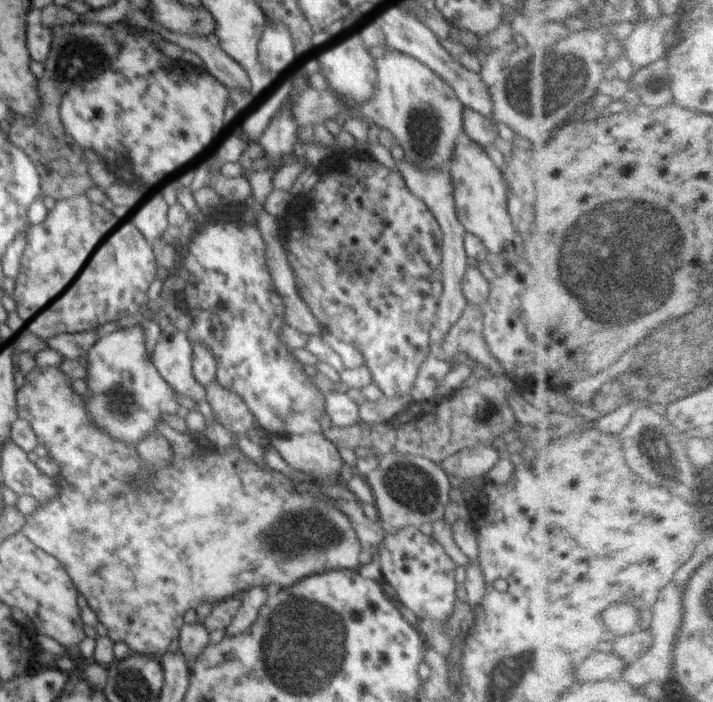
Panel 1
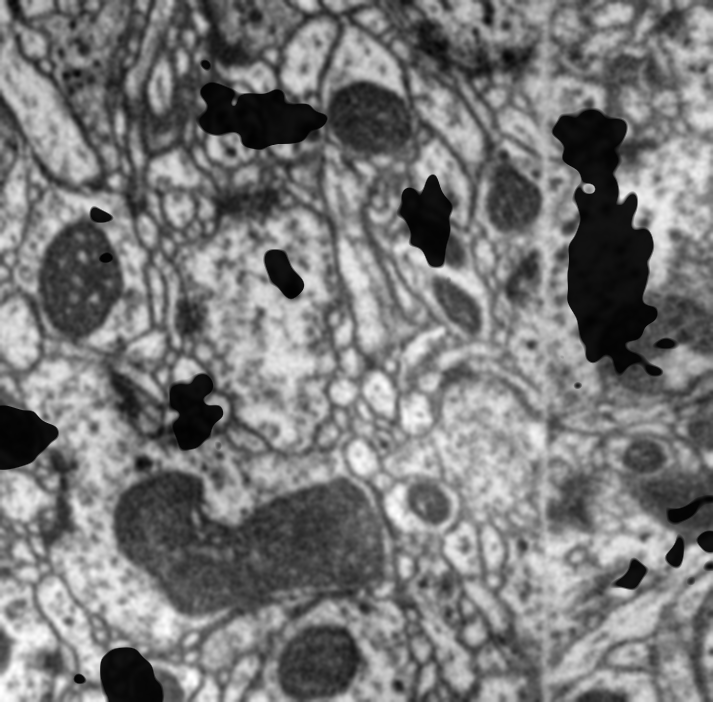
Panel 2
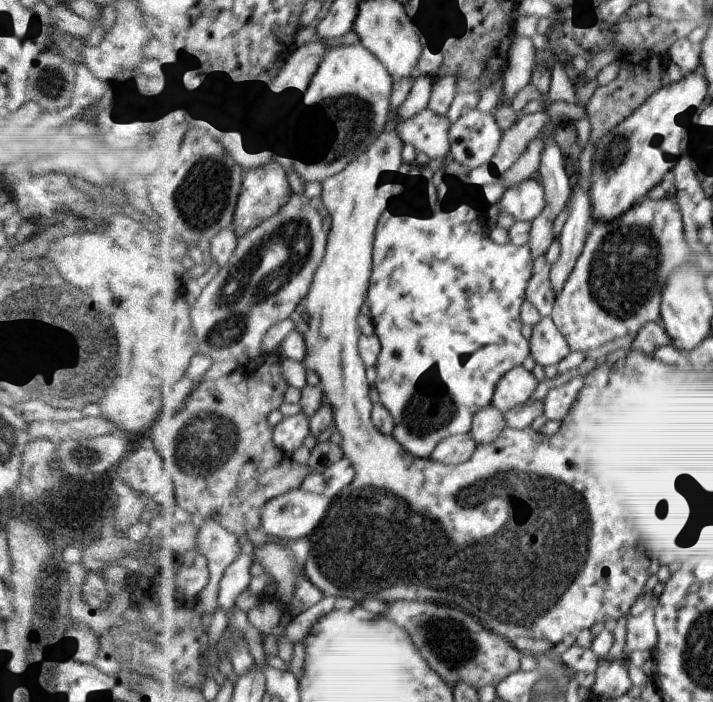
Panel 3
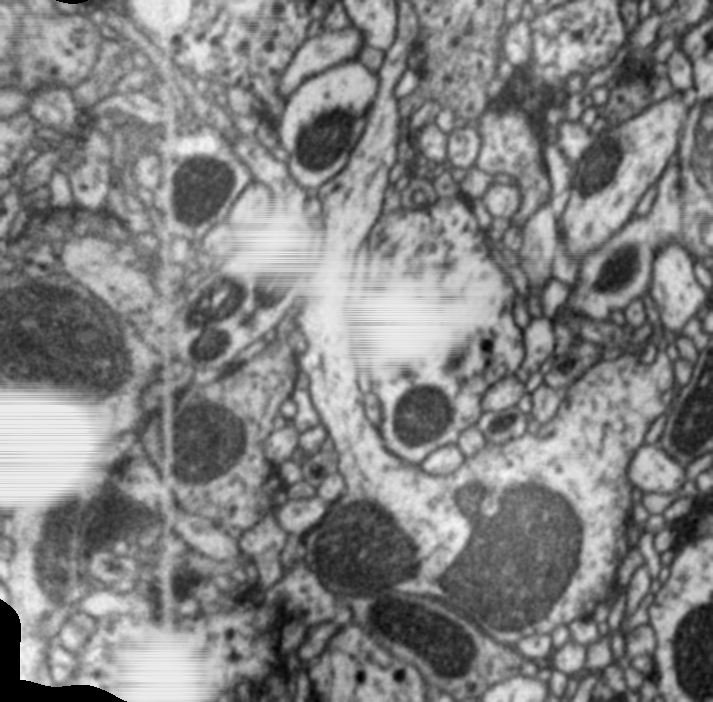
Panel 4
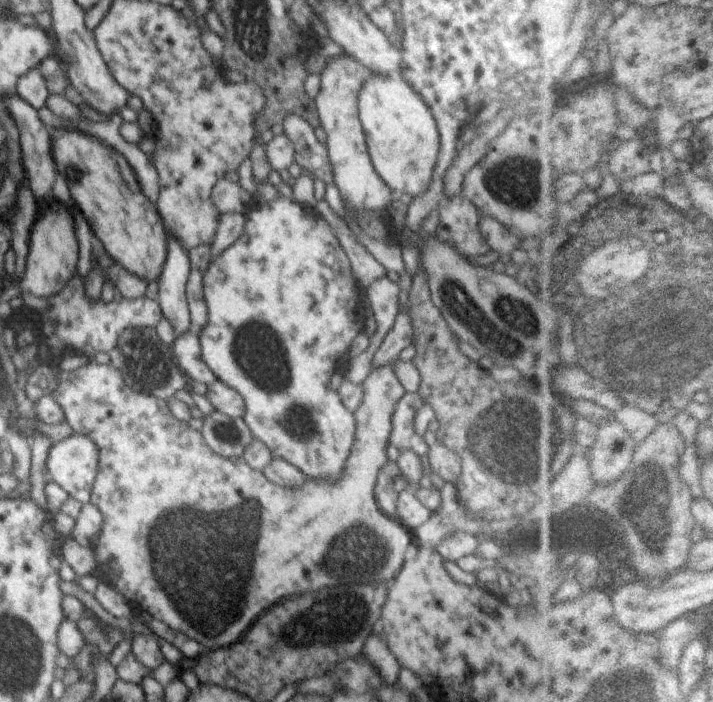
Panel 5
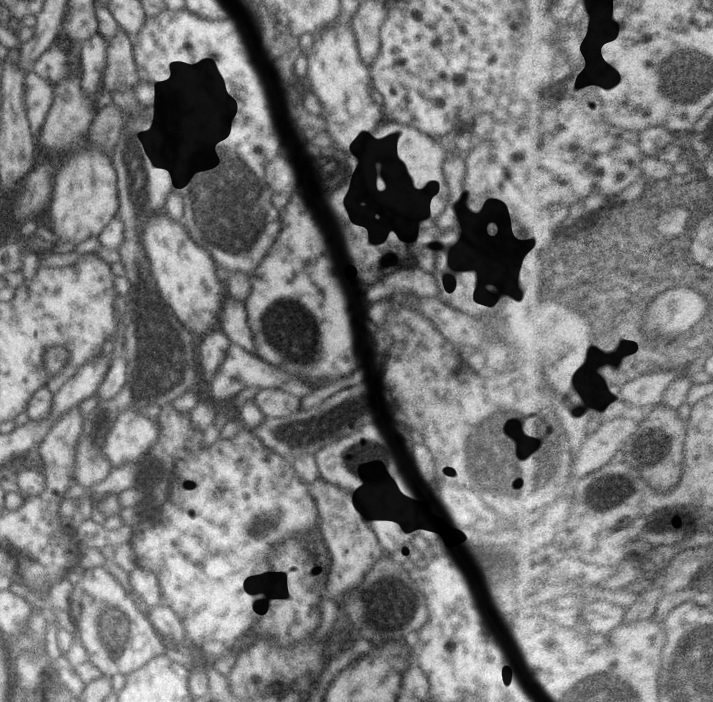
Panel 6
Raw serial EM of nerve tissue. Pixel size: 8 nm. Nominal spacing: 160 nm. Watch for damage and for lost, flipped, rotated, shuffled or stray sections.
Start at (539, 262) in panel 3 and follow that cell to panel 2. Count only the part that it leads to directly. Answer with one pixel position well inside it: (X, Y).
(176, 298)

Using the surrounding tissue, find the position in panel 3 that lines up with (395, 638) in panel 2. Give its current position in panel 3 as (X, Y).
(317, 638)

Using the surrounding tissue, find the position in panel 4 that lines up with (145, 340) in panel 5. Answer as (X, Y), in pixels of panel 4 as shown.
(567, 340)

